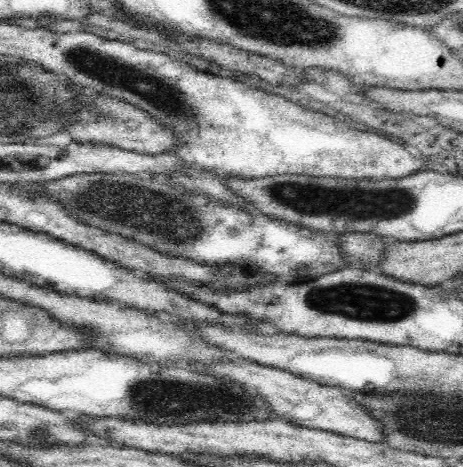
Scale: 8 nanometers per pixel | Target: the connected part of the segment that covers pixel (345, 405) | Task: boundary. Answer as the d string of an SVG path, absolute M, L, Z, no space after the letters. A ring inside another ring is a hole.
M243 358L225 359L224 362L213 363L205 371L213 376L238 382L251 392L258 392L261 397L265 397L271 411L289 423L371 443L385 442L387 435L385 435L383 425L377 419L373 419L371 413L361 407L355 398L353 400L347 398L341 392L341 388L319 386L317 382L297 378L297 375L289 371L261 366Z

